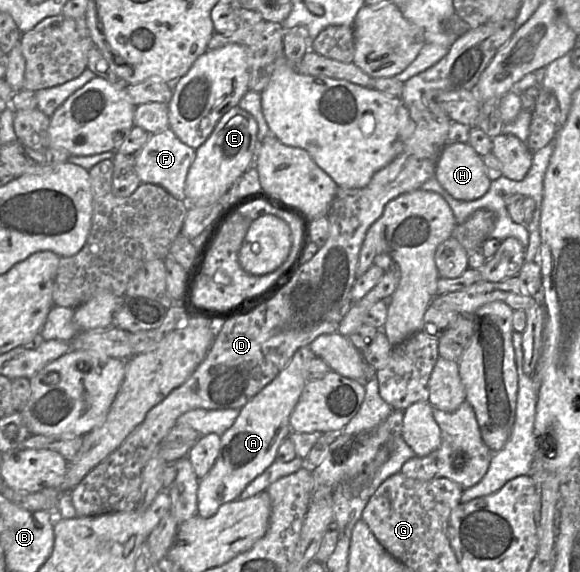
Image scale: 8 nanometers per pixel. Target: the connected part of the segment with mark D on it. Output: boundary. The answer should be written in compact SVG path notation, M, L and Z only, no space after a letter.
M515 20L488 22L470 28L450 46L447 54L436 64L404 82L401 100L415 123L413 134L405 141L402 151L384 168L377 171L364 188L338 187L327 212L329 237L323 247L302 264L291 281L278 294L247 315L236 316L224 323L218 322L220 330L211 347L191 376L175 388L146 415L144 421L105 460L92 469L71 492L77 516L99 516L111 512L128 512L139 508L143 471L156 453L156 448L167 433L177 425L177 419L193 409L241 409L252 397L269 384L289 363L294 353L308 346L318 336L338 332L339 325L352 306L351 289L356 280L359 254L370 226L381 217L387 203L399 195L417 189L435 176L435 168L442 150L447 145L451 119L437 102L441 92L457 89L471 90L480 75L499 49L518 29Z

